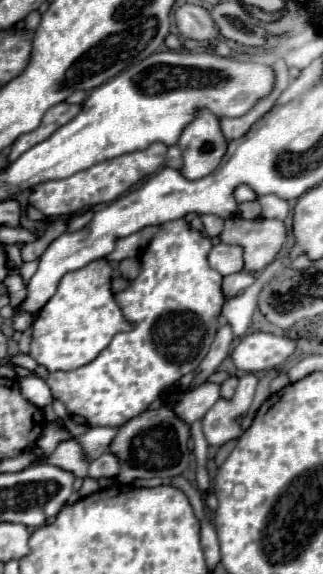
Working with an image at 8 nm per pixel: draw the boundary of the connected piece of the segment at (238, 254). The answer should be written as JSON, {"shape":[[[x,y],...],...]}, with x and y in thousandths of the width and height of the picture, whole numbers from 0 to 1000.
{"shape":[[[675,422],[650,446],[644,446],[644,456],[663,470],[675,470],[687,481],[706,481],[706,477],[724,477],[724,474],[743,474],[755,470],[755,453],[749,453],[749,432],[724,429],[724,425],[687,425]]]}

